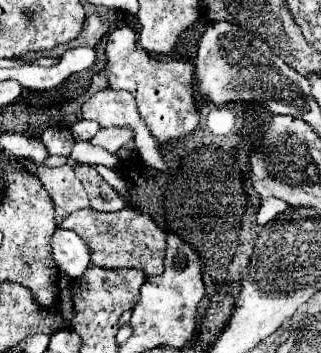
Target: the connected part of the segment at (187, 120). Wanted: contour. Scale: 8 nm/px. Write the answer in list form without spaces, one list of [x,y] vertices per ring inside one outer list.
[[[129,25],[114,29],[105,48],[107,64],[105,76],[109,80],[109,88],[127,90],[133,94],[137,102],[137,110],[151,134],[159,144],[169,140],[179,140],[191,134],[199,124],[199,112],[193,100],[193,62],[187,58],[171,58],[171,60],[153,60],[145,50],[137,48],[135,32]]]

